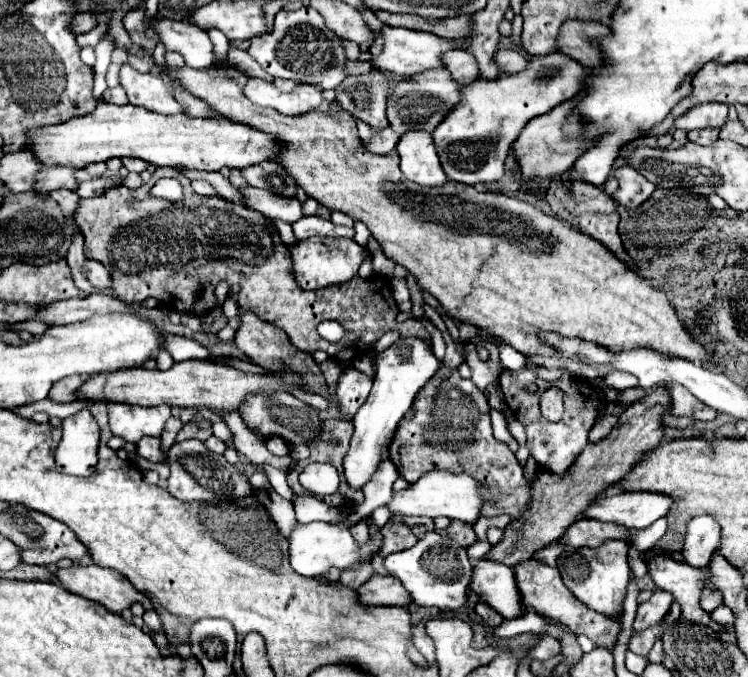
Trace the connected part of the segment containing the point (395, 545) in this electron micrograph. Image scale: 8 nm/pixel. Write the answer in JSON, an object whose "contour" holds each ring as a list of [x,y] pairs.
{"contour":[[[394,514],[392,520],[386,522],[386,526],[382,528],[382,534],[384,534],[382,556],[402,552],[402,550],[406,550],[406,548],[410,548],[410,546],[414,546],[418,542],[418,538],[410,532],[410,528],[400,522],[398,514]]]}

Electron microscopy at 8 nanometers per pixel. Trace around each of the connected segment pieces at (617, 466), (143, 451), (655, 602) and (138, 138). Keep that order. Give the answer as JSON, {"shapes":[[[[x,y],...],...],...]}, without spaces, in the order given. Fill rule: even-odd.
{"shapes":[[[[658,386],[644,394],[642,400],[628,406],[628,410],[618,418],[618,426],[614,432],[596,444],[588,444],[574,464],[560,476],[552,472],[542,472],[534,480],[534,504],[522,512],[520,518],[512,520],[504,528],[504,538],[490,548],[486,558],[494,562],[502,562],[510,568],[520,564],[522,560],[532,558],[538,550],[546,548],[548,544],[562,538],[564,530],[580,518],[584,508],[608,486],[618,482],[626,472],[630,472],[632,464],[642,458],[644,452],[656,448],[664,436],[662,414],[670,410],[670,392],[666,386]]],[[[144,436],[138,442],[138,454],[144,456],[146,460],[150,460],[150,462],[156,462],[156,464],[164,464],[166,462],[166,454],[162,452],[162,440],[160,438]]],[[[654,590],[652,598],[638,606],[636,620],[634,620],[634,632],[642,632],[642,630],[658,624],[658,620],[662,620],[662,616],[666,616],[666,612],[670,612],[672,600],[674,598],[670,596],[670,592]]],[[[98,102],[98,108],[88,116],[26,132],[24,148],[34,148],[34,156],[38,156],[38,160],[46,166],[72,164],[74,168],[84,168],[86,164],[106,162],[114,156],[132,156],[154,166],[212,172],[222,166],[242,170],[266,160],[276,160],[282,150],[282,142],[276,136],[226,118],[190,118],[186,114],[162,116],[132,104],[116,106]]]]}

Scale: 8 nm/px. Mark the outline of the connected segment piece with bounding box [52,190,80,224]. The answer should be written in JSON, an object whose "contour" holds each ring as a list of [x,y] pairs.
{"contour":[[[54,190],[52,198],[60,204],[66,220],[74,224],[74,212],[78,210],[78,202],[80,202],[80,198],[76,196],[76,190]]]}

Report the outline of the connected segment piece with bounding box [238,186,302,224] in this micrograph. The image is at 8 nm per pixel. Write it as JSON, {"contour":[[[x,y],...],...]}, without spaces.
{"contour":[[[252,186],[240,188],[238,192],[246,200],[246,206],[262,212],[268,218],[278,218],[278,220],[284,220],[288,224],[294,224],[296,220],[302,218],[302,206],[300,206],[300,202],[296,198],[276,196],[272,192],[252,188]]]}

